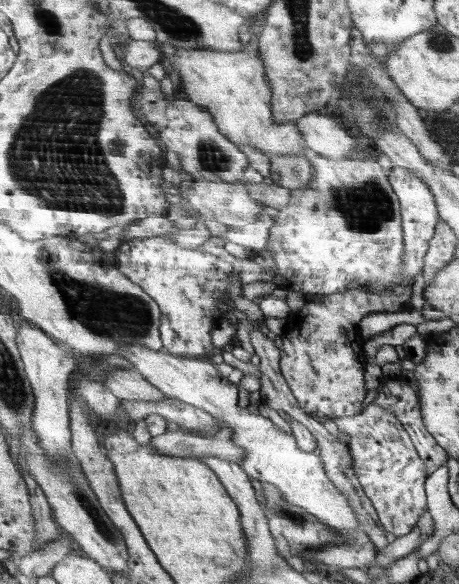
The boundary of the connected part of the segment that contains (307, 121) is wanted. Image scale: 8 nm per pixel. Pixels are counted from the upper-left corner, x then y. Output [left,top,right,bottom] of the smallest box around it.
[297,112,361,161]

